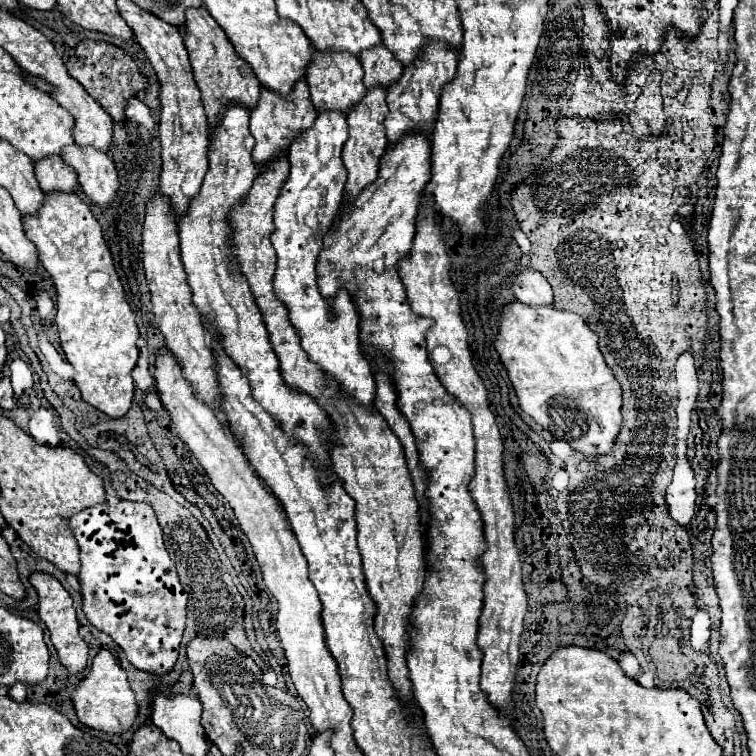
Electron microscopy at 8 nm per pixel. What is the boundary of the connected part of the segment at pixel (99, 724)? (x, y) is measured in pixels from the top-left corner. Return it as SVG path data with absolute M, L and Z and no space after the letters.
M102 649L94 657L92 667L90 667L90 673L84 679L80 679L74 685L68 683L62 691L70 695L78 719L84 725L88 725L88 727L100 729L104 733L122 733L122 731L130 729L132 723L134 723L134 719L136 719L138 707L136 707L134 693L128 687L126 671L118 665L116 657L108 649Z

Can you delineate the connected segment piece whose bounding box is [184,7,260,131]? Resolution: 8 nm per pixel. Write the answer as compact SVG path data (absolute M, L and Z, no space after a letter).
M190 7L186 11L184 21L184 45L188 49L192 69L196 83L202 91L202 101L208 117L210 131L218 127L222 121L222 113L230 105L242 105L248 109L254 109L260 99L260 85L258 79L254 79L254 73L250 71L250 65L240 59L240 55L234 51L234 45L230 43L226 31L216 23L216 19L208 13L206 7Z

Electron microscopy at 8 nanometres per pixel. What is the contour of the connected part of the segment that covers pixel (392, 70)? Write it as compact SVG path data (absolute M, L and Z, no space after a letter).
M378 45L374 51L366 51L360 63L364 67L364 85L368 89L378 87L378 85L388 89L402 77L402 71L404 71L402 63L398 63L394 55L386 51L384 45Z

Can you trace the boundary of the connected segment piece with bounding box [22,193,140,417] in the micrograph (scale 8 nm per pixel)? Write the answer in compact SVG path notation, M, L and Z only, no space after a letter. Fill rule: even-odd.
M70 193L46 195L46 201L40 207L38 215L22 217L22 221L24 221L26 237L36 245L40 261L44 269L52 275L56 291L58 291L56 325L60 333L62 351L66 353L66 359L72 363L76 371L74 383L82 391L84 401L88 401L92 407L104 411L110 417L126 415L132 403L132 395L134 395L134 381L132 381L130 371L138 363L140 353L138 353L136 341L140 337L140 331L136 325L136 315L126 301L126 291L116 273L114 259L110 253L110 247L104 241L100 223L92 215L90 207L78 195L70 195ZM72 293L86 293L86 297L76 299L72 297Z

